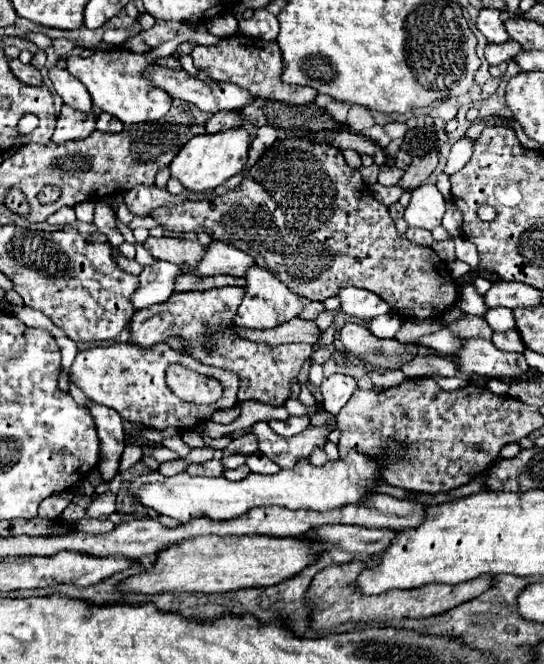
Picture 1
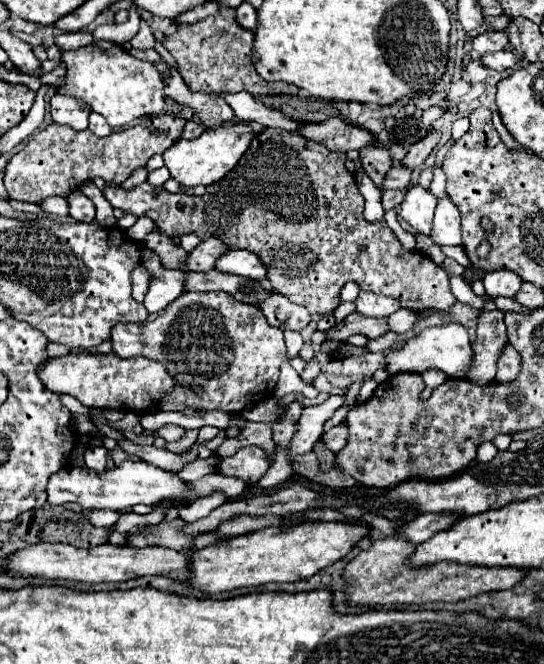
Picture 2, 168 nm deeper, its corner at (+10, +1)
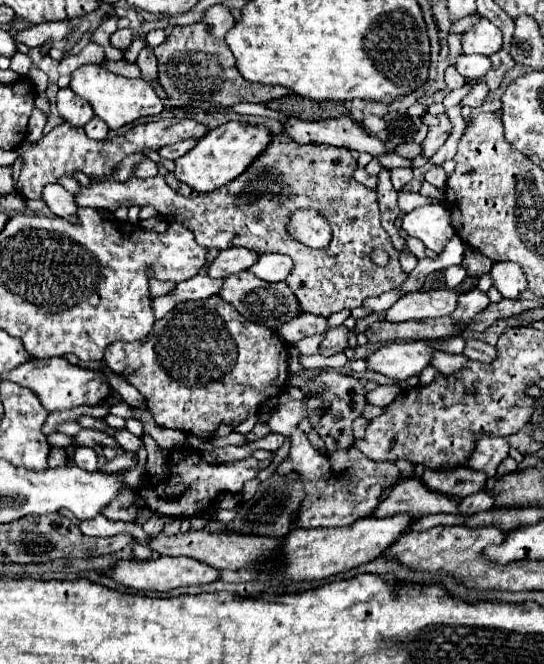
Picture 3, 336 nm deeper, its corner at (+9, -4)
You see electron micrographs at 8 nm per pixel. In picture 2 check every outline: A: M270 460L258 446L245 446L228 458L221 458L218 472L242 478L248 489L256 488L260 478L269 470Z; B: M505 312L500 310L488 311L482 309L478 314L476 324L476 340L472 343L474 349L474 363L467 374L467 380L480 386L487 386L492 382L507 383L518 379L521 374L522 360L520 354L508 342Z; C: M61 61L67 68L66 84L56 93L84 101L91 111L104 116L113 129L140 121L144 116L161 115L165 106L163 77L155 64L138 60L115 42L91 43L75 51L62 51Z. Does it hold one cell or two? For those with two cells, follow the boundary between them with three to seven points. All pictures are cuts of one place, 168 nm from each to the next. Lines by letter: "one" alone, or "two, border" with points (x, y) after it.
A: one
B: two, border (508, 343), (501, 352), (496, 364), (496, 380)
C: one

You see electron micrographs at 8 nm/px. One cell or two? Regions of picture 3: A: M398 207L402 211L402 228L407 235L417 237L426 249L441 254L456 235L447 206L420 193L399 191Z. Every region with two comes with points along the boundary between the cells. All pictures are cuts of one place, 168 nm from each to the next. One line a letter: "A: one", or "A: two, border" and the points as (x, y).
A: two, border (438, 203), (419, 205), (403, 215)

